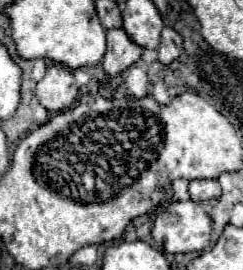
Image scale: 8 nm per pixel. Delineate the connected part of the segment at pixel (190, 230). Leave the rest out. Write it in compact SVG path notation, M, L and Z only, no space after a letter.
M177 201L157 215L151 235L167 253L203 251L211 243L211 223L201 203Z

